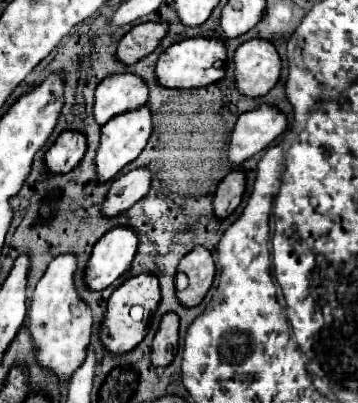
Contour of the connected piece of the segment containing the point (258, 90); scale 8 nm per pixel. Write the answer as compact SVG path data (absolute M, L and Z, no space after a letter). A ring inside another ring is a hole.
M248 40L234 52L234 86L242 96L266 96L278 76L280 58L270 42Z

